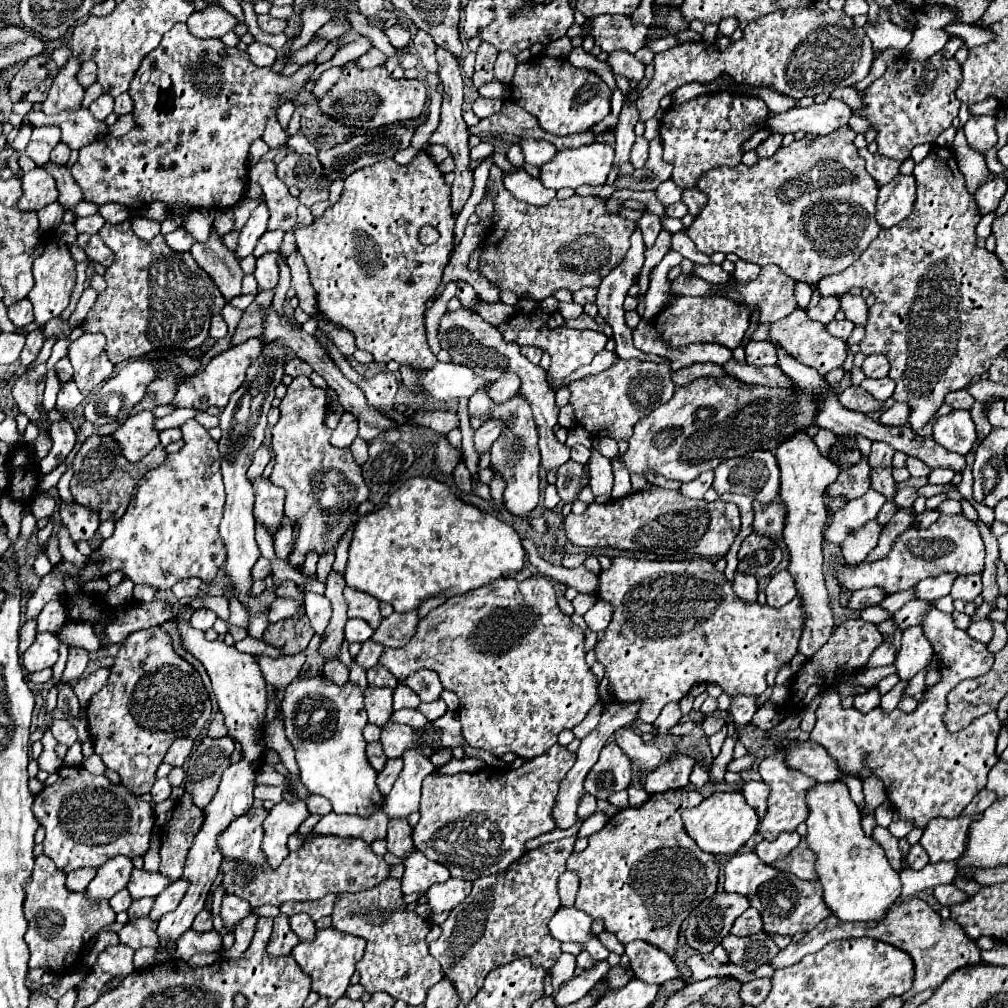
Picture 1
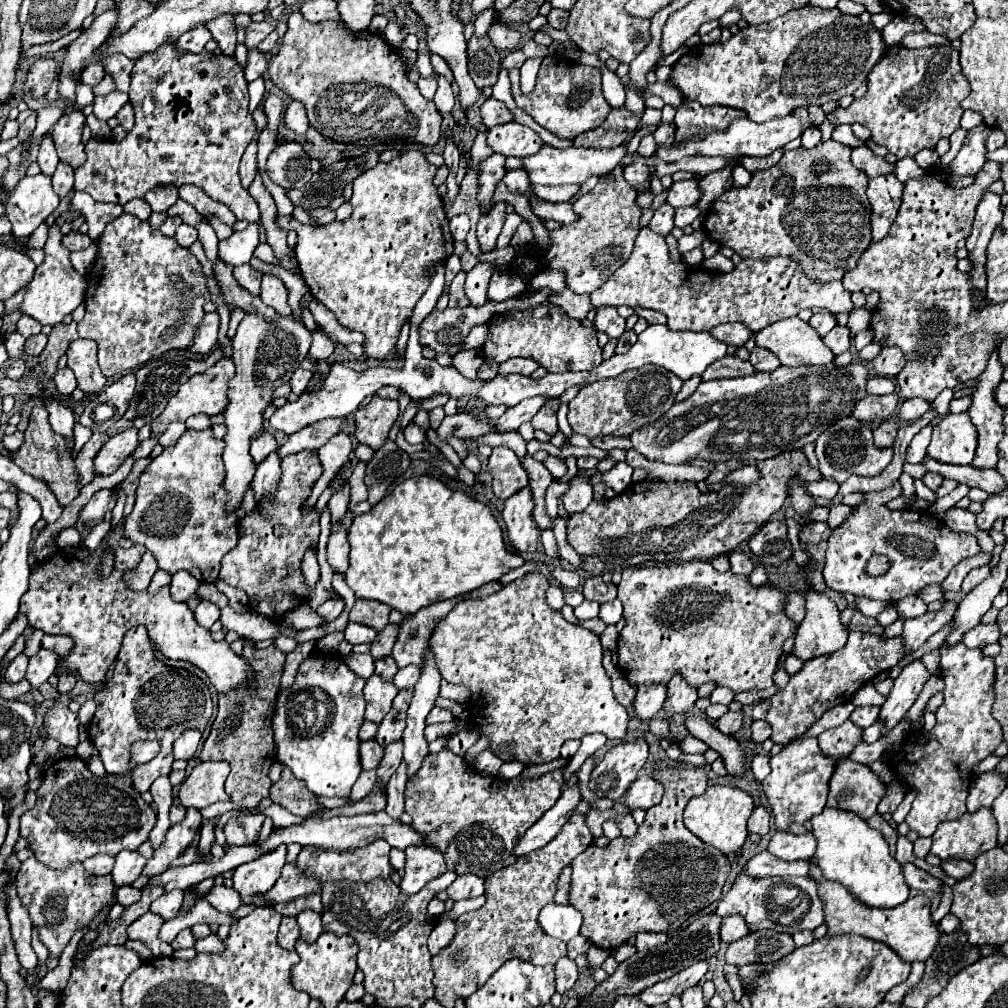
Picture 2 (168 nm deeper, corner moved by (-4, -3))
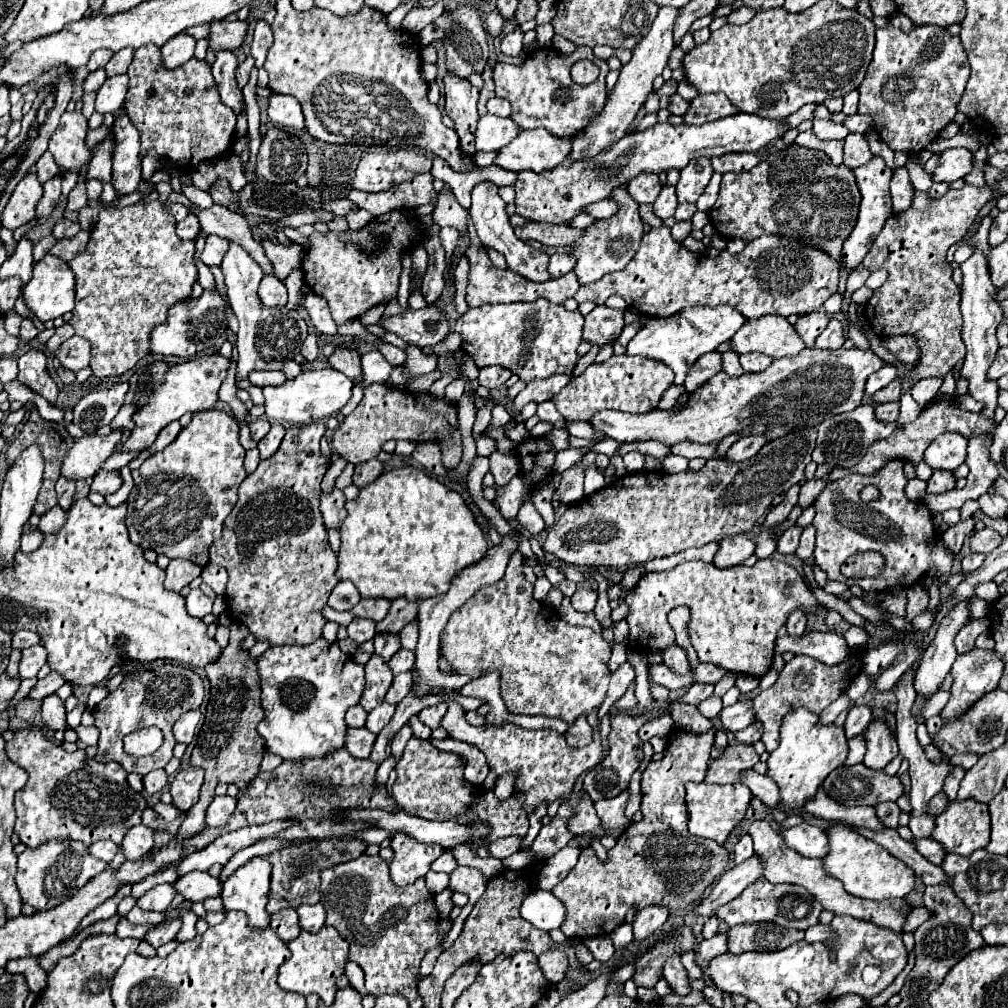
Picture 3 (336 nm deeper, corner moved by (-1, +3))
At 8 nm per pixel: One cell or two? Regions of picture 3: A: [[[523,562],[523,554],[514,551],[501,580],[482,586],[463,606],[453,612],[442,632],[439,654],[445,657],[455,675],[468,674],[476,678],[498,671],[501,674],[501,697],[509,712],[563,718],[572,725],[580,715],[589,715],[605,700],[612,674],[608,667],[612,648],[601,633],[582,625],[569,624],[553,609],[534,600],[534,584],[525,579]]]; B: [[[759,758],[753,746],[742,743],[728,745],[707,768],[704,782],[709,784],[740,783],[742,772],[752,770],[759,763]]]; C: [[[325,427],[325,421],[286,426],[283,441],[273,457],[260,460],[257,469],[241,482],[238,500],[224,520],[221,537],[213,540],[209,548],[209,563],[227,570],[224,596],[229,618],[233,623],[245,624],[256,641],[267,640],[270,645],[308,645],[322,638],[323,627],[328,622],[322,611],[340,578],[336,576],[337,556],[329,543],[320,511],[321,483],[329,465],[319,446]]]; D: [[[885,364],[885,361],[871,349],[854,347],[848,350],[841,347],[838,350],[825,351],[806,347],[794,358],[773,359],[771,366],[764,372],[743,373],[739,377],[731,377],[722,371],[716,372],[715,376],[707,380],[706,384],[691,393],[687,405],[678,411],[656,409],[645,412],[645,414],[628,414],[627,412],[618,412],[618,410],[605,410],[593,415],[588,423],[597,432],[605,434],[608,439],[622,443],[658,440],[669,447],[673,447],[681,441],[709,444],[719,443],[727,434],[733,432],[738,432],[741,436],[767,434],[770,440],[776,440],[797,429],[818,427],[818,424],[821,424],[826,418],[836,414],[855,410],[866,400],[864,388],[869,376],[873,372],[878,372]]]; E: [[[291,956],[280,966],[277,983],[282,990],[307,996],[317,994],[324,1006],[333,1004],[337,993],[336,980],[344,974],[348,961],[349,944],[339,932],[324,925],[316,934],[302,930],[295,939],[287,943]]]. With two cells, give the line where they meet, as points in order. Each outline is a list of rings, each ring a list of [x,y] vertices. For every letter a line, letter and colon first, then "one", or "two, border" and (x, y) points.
A: one
B: one
C: one
D: one
E: one

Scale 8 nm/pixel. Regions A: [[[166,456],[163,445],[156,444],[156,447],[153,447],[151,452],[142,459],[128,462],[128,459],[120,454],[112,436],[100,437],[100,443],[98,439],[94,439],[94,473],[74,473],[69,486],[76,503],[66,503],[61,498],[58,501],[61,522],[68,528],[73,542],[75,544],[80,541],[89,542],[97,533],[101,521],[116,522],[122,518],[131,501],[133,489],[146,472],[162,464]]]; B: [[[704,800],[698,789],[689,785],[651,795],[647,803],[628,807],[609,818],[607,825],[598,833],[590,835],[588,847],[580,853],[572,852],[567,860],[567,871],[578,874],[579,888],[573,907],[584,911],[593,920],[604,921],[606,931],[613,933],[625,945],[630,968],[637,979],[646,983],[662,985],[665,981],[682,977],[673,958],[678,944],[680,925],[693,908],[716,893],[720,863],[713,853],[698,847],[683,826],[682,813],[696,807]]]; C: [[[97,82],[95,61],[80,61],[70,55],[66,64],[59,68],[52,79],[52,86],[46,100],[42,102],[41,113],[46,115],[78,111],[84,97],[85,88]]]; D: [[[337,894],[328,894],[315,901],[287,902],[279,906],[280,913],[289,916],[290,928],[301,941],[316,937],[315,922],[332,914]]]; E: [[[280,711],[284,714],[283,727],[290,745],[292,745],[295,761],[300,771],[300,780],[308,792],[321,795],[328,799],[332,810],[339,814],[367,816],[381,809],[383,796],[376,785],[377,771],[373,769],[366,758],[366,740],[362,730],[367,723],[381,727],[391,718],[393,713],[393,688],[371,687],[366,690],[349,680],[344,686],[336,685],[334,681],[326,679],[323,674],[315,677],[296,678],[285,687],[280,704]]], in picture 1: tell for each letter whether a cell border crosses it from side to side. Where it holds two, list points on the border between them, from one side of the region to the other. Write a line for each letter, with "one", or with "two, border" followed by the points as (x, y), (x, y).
A: two, border (76, 503), (95, 508), (101, 520)
B: two, border (625, 945), (632, 940), (644, 940), (661, 948), (672, 958)
C: two, border (83, 62), (76, 74), (76, 79), (85, 87)
D: two, border (289, 916), (297, 912), (305, 912), (314, 922)
E: two, border (363, 692), (362, 702), (368, 722)

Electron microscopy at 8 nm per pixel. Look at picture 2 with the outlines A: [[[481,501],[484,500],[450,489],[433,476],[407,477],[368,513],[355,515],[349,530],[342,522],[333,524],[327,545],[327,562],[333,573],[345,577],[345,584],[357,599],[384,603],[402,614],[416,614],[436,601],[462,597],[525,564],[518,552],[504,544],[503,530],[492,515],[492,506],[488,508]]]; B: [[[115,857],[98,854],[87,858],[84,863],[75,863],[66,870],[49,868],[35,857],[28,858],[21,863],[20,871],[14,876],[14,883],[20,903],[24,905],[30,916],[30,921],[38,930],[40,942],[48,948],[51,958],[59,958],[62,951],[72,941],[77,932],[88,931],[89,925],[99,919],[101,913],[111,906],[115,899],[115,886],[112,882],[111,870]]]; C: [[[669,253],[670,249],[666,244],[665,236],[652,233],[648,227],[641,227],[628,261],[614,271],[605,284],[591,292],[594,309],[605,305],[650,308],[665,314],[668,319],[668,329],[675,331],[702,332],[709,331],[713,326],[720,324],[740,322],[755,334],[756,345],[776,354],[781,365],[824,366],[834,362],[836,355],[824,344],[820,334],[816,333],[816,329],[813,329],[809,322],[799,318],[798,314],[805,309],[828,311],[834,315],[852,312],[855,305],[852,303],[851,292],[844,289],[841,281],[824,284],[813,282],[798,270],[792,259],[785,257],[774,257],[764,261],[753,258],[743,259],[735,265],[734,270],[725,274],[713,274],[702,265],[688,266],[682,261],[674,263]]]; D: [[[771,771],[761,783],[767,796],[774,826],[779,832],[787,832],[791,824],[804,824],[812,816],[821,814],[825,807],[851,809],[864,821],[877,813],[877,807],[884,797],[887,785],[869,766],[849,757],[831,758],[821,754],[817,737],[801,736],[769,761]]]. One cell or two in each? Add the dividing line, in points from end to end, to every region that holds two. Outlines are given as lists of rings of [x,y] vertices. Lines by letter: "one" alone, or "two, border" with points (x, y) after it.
A: two, border (347, 530), (349, 550), (345, 576)
B: two, border (83, 863), (82, 867), (90, 873), (96, 875), (110, 874)
C: two, border (797, 316), (793, 315), (779, 319), (754, 333)
D: two, border (837, 759), (828, 780), (827, 806)

